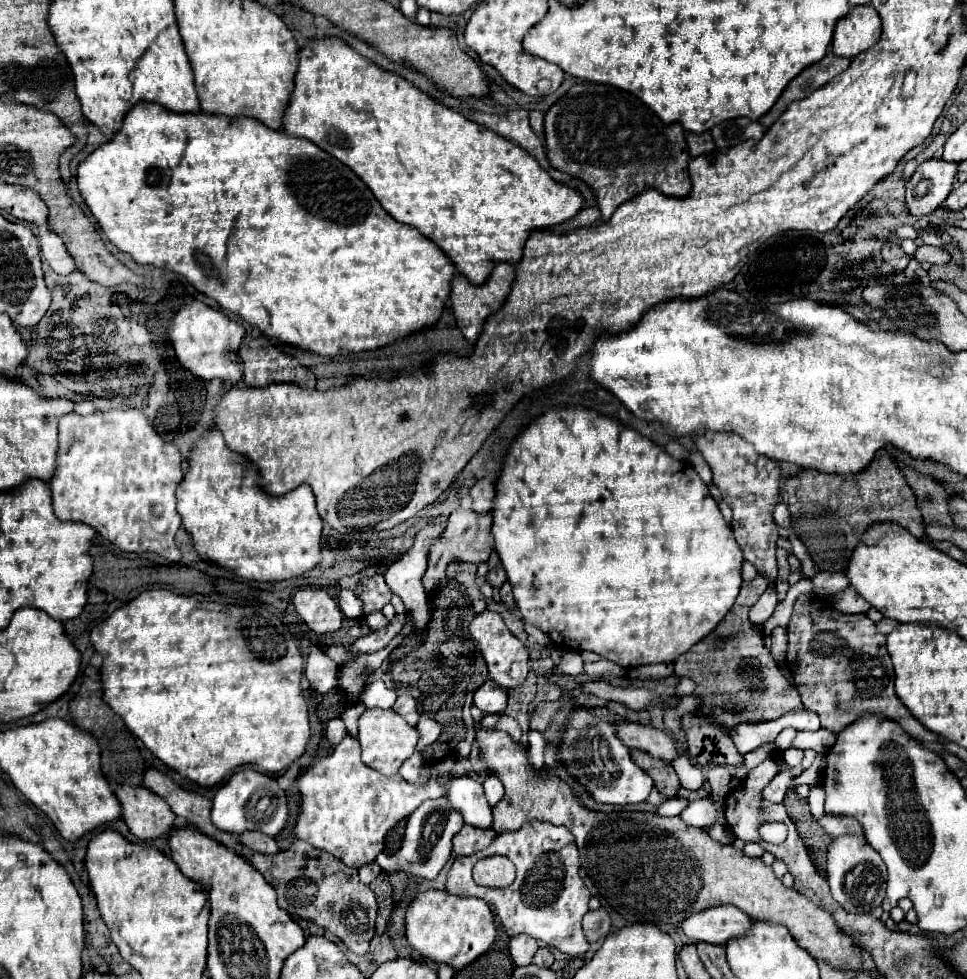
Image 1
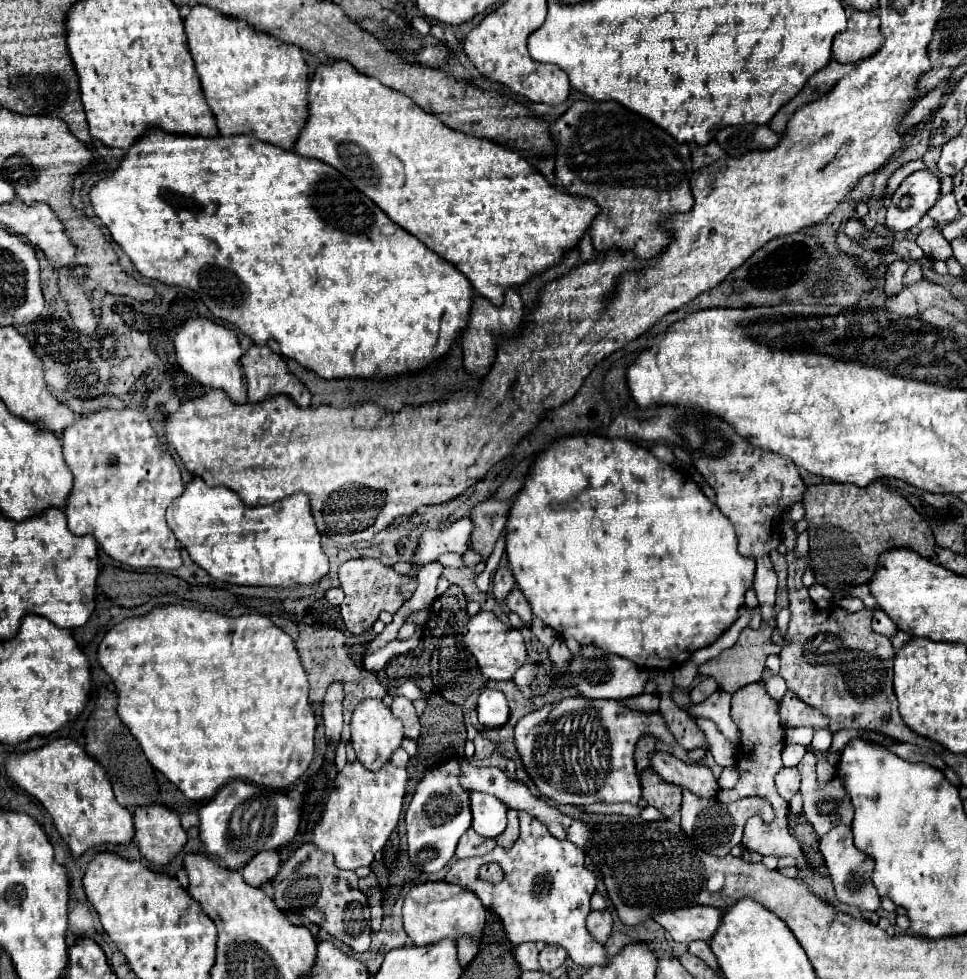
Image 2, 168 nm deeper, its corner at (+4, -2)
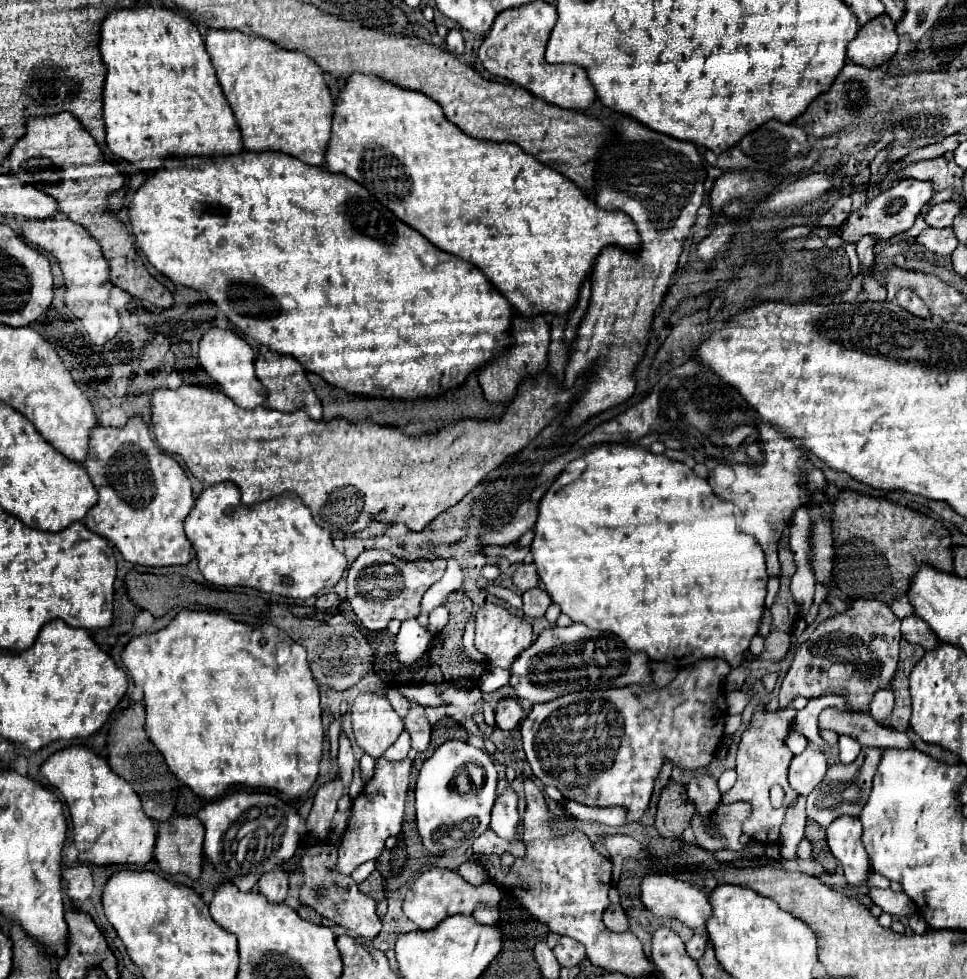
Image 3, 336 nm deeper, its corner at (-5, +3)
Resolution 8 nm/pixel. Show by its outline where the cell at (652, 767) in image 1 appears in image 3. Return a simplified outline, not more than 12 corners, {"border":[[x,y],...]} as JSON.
{"border":[[669,782],[659,796],[655,828],[681,840],[695,808],[685,786]]}

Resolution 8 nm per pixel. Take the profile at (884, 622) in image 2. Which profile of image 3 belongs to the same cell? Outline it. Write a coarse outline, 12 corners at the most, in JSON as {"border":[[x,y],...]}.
{"border":[[919,616],[901,620],[903,638],[933,650],[941,640]]}

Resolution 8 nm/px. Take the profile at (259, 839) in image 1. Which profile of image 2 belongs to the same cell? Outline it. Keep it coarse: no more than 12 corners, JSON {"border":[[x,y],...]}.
{"border":[[276,851],[254,855],[242,869],[244,881],[260,887],[280,867]]}

